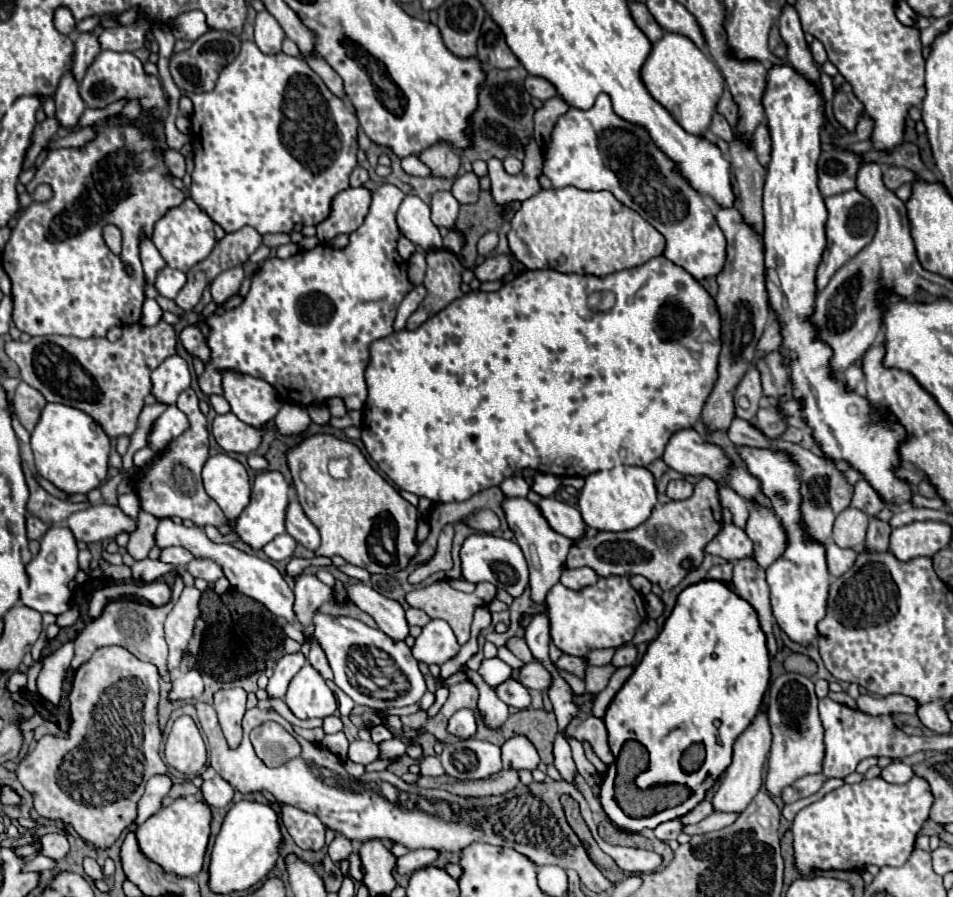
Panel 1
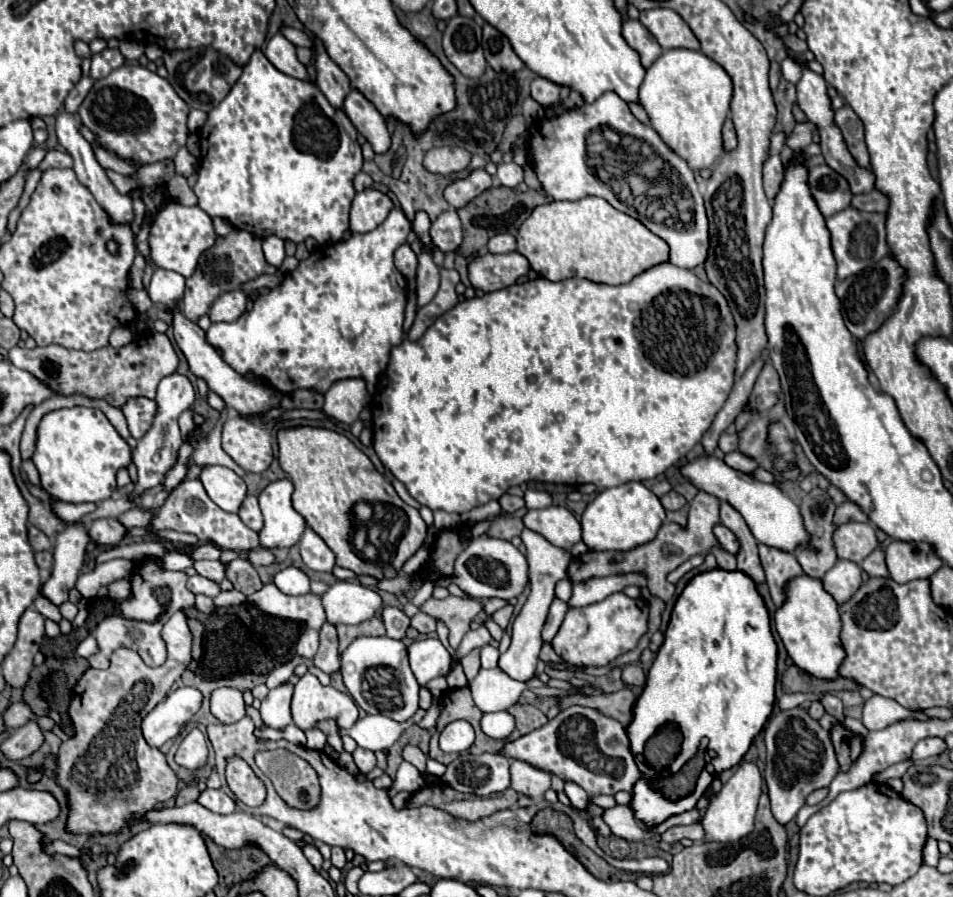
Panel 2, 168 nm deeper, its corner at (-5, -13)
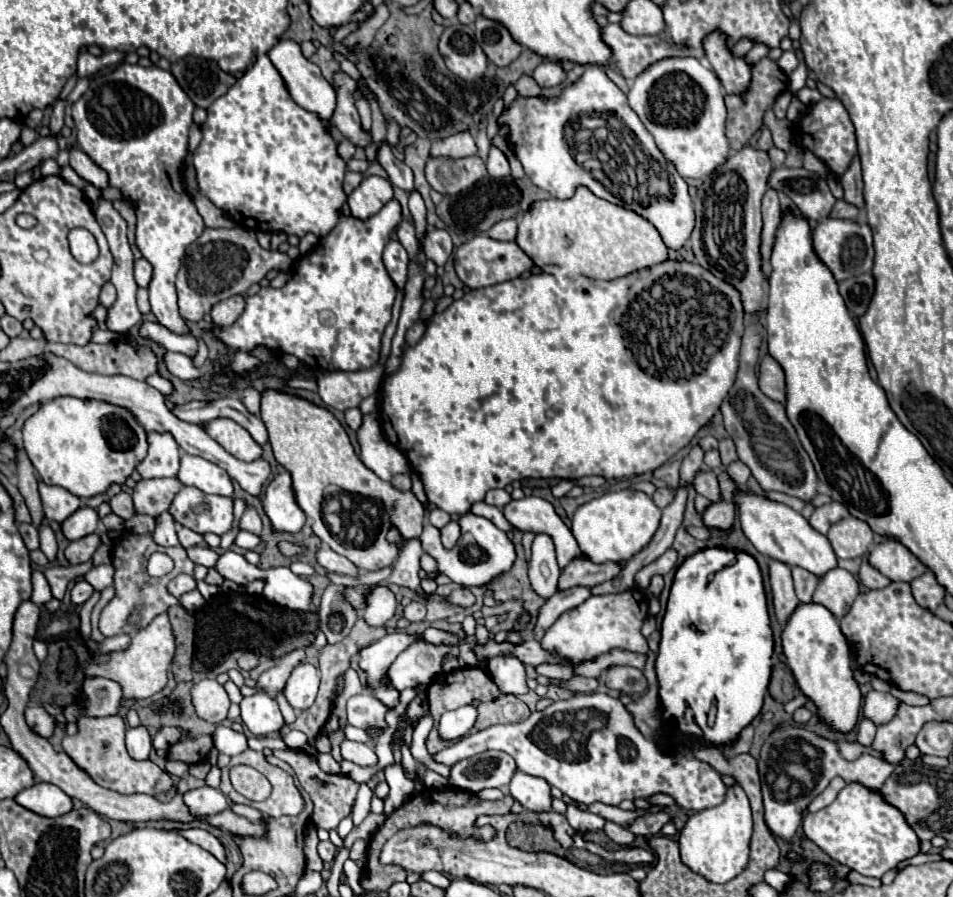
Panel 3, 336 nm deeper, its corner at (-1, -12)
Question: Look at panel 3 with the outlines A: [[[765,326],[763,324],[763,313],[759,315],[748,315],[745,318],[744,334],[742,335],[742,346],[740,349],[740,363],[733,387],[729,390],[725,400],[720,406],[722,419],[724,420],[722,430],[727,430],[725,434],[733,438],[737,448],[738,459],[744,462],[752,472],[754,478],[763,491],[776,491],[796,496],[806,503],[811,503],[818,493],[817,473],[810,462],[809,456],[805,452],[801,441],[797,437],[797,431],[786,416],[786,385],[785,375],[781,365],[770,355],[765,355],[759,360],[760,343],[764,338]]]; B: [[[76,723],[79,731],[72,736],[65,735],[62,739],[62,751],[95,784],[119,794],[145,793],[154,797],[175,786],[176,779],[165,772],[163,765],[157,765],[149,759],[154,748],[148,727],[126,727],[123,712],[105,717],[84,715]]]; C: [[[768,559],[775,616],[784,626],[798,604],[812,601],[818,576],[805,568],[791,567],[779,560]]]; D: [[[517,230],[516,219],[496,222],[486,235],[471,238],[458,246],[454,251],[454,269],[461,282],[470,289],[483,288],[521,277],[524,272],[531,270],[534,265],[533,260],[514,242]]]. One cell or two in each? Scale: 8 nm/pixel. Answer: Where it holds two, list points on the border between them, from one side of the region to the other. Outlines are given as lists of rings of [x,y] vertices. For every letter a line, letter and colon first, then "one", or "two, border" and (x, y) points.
A: two, border (759, 360), (756, 364), (758, 388), (766, 396), (783, 403)
B: two, border (127, 727), (125, 730), (126, 750), (133, 758), (148, 759)
C: two, border (792, 567), (791, 575), (794, 593), (800, 602)
D: two, border (486, 235), (500, 241), (513, 241)

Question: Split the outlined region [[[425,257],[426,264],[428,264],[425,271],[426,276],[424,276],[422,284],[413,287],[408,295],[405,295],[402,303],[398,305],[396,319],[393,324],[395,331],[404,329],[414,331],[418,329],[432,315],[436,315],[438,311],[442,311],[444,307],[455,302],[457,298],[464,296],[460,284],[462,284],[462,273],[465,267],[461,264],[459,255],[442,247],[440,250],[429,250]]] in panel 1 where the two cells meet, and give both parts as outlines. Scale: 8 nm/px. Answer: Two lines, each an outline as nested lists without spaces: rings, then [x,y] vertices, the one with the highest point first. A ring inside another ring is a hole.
[[[442,247],[440,250],[429,250],[425,257],[428,266],[422,285],[424,285],[424,289],[427,290],[427,294],[418,310],[412,313],[407,320],[406,329],[411,331],[418,329],[428,318],[431,318],[432,315],[436,315],[438,311],[442,311],[444,307],[455,302],[457,298],[464,296],[460,284],[462,284],[462,273],[465,267],[461,264],[459,255],[454,254],[451,250],[445,250],[445,248]]]
[[[418,284],[408,295],[405,295],[402,303],[398,305],[396,319],[394,320],[393,329],[395,331],[401,331],[406,329],[406,323],[411,314],[416,312],[420,307],[420,304],[424,301],[427,294],[427,290],[424,289],[424,285]]]

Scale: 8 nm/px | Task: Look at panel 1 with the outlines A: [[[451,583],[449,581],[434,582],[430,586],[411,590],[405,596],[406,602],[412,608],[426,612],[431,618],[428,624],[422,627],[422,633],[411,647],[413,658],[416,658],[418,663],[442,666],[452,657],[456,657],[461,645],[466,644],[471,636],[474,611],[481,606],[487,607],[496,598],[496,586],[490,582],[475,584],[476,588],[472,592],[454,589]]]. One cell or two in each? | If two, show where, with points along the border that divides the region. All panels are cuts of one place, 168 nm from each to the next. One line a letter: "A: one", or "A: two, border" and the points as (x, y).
A: two, border (431, 619), (436, 617), (443, 619), (450, 626), (460, 645)

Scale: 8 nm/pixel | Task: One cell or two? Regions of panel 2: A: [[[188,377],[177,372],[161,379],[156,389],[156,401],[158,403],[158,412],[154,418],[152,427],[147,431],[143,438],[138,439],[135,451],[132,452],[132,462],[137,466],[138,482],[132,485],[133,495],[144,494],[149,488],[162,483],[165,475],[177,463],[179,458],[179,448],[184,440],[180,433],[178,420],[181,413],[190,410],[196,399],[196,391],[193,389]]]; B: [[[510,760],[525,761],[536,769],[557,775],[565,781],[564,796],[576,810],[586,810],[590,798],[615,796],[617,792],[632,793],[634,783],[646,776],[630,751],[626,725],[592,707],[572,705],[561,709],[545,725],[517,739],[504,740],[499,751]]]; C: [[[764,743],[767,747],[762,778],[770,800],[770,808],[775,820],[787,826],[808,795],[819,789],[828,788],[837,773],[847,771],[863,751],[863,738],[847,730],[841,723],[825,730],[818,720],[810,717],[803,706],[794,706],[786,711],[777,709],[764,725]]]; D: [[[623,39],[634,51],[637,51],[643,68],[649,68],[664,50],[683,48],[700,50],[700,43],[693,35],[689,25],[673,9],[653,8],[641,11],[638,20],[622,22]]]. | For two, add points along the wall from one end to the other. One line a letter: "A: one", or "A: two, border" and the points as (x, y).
A: one
B: two, border (565, 782), (576, 782), (589, 798)
C: two, border (830, 731), (830, 739), (840, 770)
D: two, border (638, 19), (650, 34), (664, 49)

